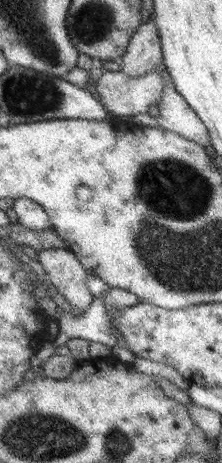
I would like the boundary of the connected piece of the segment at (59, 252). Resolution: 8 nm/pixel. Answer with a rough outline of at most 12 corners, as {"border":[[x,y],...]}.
{"border":[[67,248],[39,250],[36,258],[71,305],[86,312],[93,295],[89,272]]}

